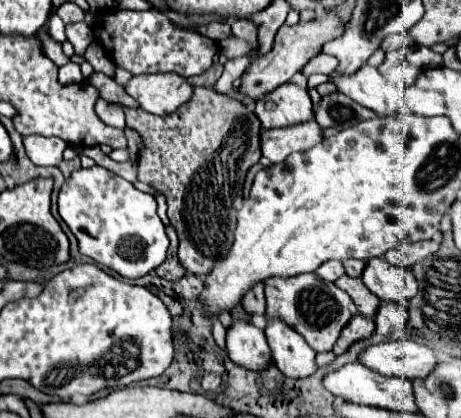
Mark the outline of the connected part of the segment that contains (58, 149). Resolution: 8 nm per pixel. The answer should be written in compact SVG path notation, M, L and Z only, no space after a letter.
M29 135L23 137L23 145L27 151L27 157L35 165L59 165L63 161L63 151L67 143L59 137L43 137L43 135Z

